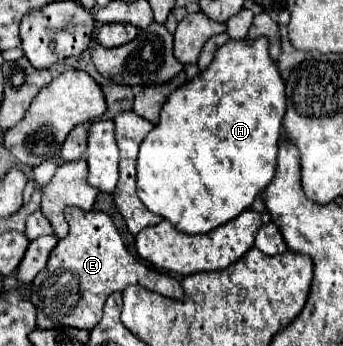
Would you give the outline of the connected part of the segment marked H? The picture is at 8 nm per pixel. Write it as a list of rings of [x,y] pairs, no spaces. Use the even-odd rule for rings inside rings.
[[[267,37],[229,39],[217,49],[211,65],[175,89],[163,109],[161,121],[143,139],[137,157],[137,195],[143,205],[171,221],[179,231],[209,233],[251,207],[253,199],[269,185],[277,167],[281,121],[285,117],[285,83],[269,57]]]

